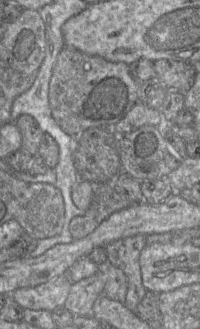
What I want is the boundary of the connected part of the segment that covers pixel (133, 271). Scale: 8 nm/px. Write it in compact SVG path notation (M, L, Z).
M145 235L123 238L107 244L107 263L121 269L127 277L128 289L124 304L136 313L138 304L147 293L142 282L139 257L147 245Z

